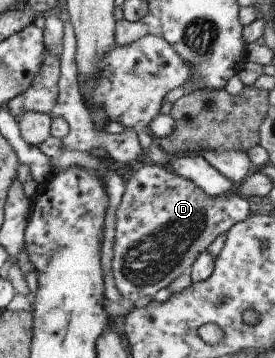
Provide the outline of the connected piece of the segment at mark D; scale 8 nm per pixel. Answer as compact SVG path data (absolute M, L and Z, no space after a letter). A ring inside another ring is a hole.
M148 161L123 182L123 193L114 214L114 236L110 270L115 288L122 298L129 298L135 306L147 306L155 292L169 286L181 274L189 274L191 263L221 234L226 234L235 224L250 218L248 200L227 191L221 186L217 196L207 196L193 182L183 176L173 176L159 165Z

